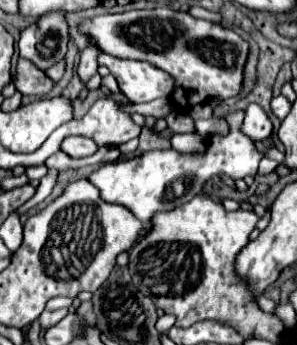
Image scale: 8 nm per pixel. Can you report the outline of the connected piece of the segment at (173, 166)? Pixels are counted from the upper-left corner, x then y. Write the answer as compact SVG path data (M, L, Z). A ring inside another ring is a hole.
M234 110L222 116L228 122L228 134L212 134L206 142L204 152L188 152L182 154L174 148L168 150L148 150L140 156L102 164L98 170L90 174L90 182L100 188L100 196L108 202L120 202L128 206L136 218L148 222L152 214L160 210L172 210L190 202L200 194L206 180L226 174L232 180L240 180L244 176L256 176L262 154L256 150L254 142L240 130L244 120L244 110Z

